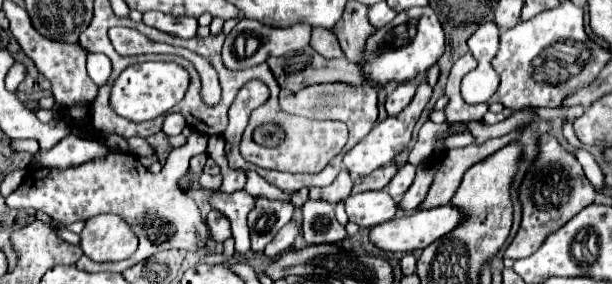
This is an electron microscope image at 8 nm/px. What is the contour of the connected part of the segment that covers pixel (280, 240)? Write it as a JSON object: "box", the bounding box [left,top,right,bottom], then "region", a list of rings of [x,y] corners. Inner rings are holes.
{"box":[264,222,298,258],"region":[[[294,222],[286,224],[286,226],[284,226],[276,236],[274,236],[274,240],[266,246],[264,254],[266,254],[268,258],[276,258],[278,254],[282,254],[282,250],[290,248],[290,244],[292,244],[292,242],[294,242],[294,238],[296,238],[296,234],[298,234],[296,224],[294,224]]]}

